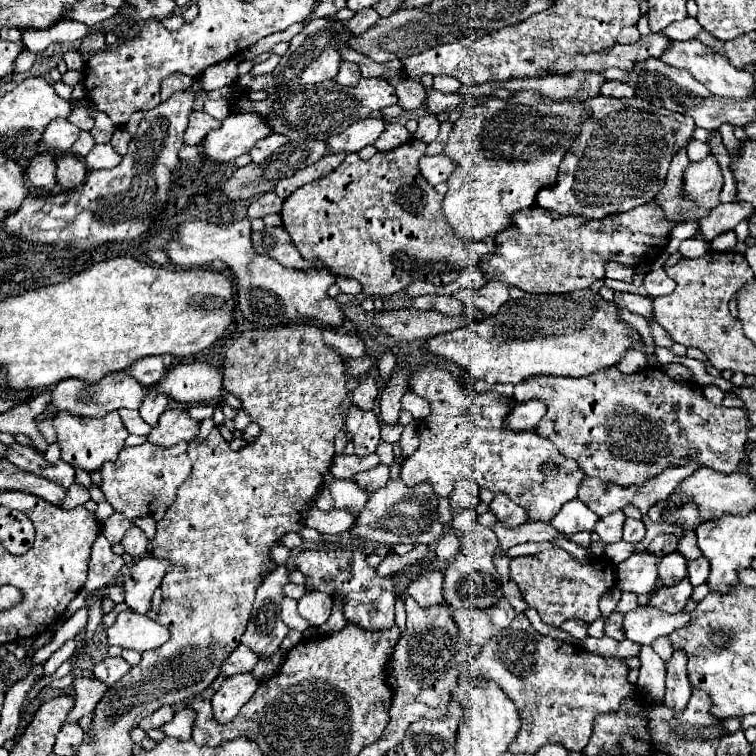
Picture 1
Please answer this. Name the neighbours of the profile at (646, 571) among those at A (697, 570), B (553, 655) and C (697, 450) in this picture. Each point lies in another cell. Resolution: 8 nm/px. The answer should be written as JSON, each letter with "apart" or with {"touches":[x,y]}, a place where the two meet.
{"A":"apart","B":"apart","C":"apart"}

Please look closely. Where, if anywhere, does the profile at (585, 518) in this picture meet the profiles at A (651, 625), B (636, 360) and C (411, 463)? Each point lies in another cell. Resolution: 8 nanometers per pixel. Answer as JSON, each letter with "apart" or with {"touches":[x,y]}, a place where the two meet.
{"A":"apart","B":"apart","C":{"touches":[561,507]}}

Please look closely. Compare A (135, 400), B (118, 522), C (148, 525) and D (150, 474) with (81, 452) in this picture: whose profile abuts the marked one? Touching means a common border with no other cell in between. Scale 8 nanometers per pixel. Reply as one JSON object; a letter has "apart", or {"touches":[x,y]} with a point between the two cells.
{"A":{"touches":[86,416]},"B":"apart","C":"apart","D":{"touches":[112,460]}}

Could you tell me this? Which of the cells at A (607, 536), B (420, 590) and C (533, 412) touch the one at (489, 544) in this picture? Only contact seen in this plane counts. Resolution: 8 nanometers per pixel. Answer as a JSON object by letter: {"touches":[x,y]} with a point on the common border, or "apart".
{"A":"apart","B":{"touches":[442,586]},"C":"apart"}

